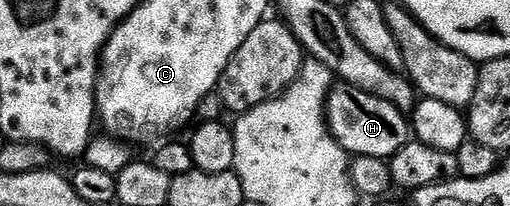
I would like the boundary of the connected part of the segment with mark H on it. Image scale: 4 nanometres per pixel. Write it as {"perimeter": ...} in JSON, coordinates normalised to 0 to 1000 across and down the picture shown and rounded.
{"perimeter":[[[663,417],[639,490],[639,573],[663,704],[688,762],[727,757],[755,777],[778,748],[808,675],[798,568],[776,515],[743,466],[684,417]]]}

